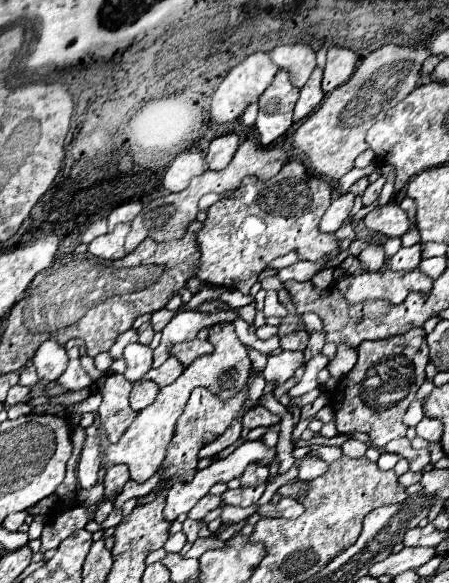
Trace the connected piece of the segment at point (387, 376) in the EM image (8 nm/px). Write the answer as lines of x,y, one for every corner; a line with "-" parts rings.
413,328
413,330
409,330
409,332
401,334
401,336
391,336
391,338
387,338
387,340
375,340
375,342
365,340
365,342
361,342
361,346
357,348
357,352
359,352
359,360
357,360
355,368
339,382
339,396
341,396
341,398
339,398
339,406
333,406
333,408
337,408
337,412
335,412
335,424
337,424
337,430
343,432
343,434
365,432
365,434
369,434
369,438
371,438
371,442
373,442
375,448
383,448
389,440
405,436
407,426
403,424
403,414
405,414
407,408
411,406
411,402
413,402
413,398
415,398
419,386
425,382
425,366
427,366
427,362
429,362
429,348
427,348
427,342
425,342
425,330
423,330
423,328

